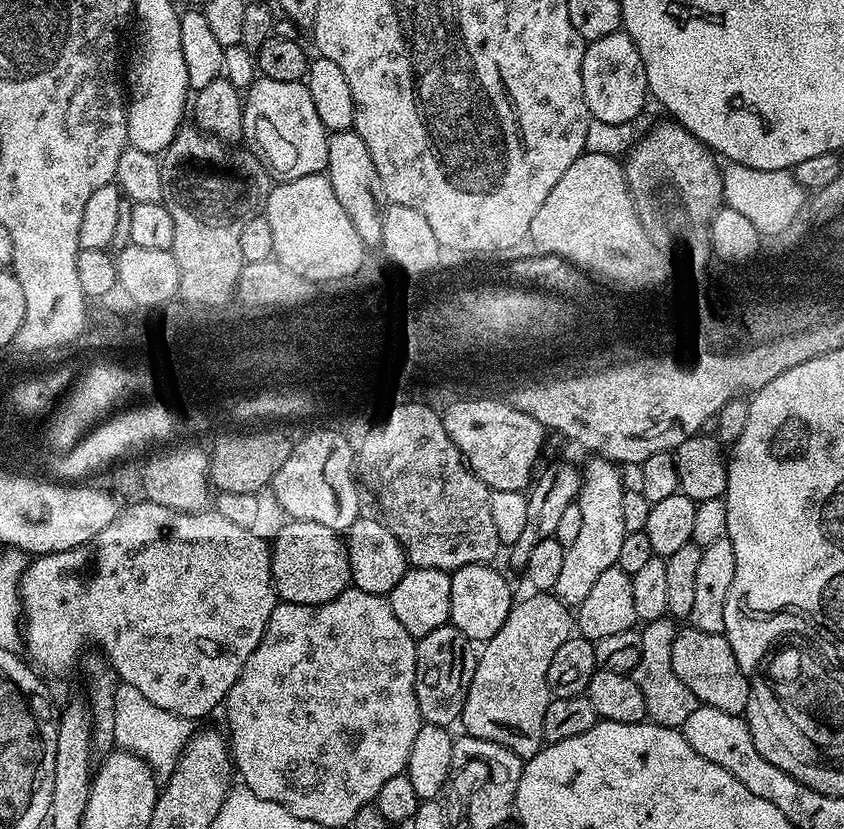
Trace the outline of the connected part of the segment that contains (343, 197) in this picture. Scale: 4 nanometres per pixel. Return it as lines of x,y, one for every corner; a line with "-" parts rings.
355,130
329,135
326,175
330,186
334,186
334,194
338,194
338,202
342,202
342,210
350,214
350,222
354,222
354,230
358,230
358,238
362,238
365,246
379,245
384,221
382,205
386,197
378,178
378,169
374,166
374,158
370,158
366,142
362,142

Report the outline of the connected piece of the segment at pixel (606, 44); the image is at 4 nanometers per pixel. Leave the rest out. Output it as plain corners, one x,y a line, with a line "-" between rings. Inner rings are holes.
621,30
614,34
606,34
606,38
598,38
585,47
582,58
582,94
586,98
589,117
598,122
612,124
633,123
636,120
635,116
643,110
644,103
649,103
650,93
646,82
646,70
642,66
638,46
634,46
627,32

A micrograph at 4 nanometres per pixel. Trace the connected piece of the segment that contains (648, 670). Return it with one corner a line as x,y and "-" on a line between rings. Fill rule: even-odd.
671,619
647,621
639,629
642,638
642,658
638,658
638,666
630,674
635,680
638,690
642,690
642,698
646,698
647,719
663,728
683,729
686,718
694,714
698,706
696,695
674,674
672,647
678,631
677,625

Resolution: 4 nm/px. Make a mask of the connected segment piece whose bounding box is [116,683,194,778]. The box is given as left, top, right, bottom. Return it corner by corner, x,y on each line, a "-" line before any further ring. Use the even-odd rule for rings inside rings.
121,683
116,689
116,742
123,751
148,761
157,777
167,778
174,771
187,742
194,733
193,721
170,714
149,702
134,686

